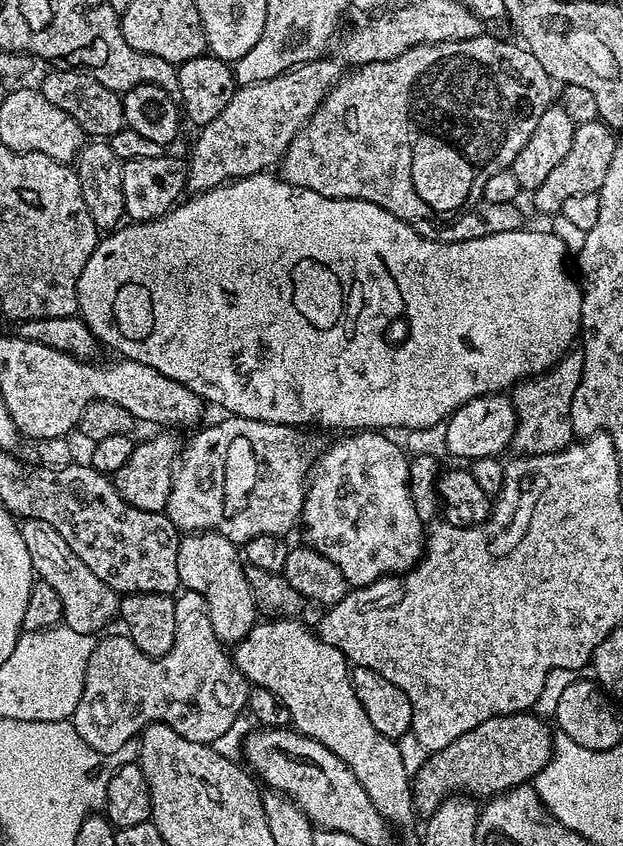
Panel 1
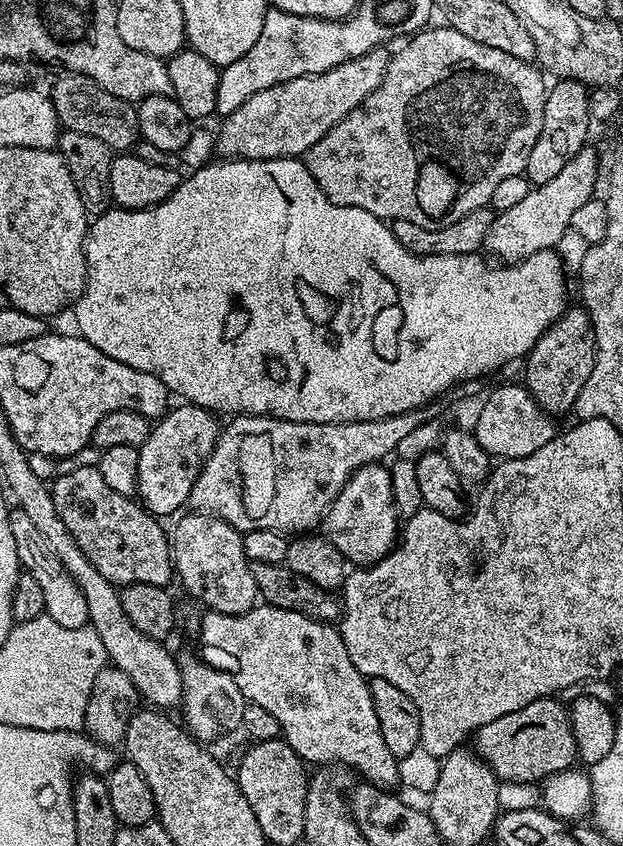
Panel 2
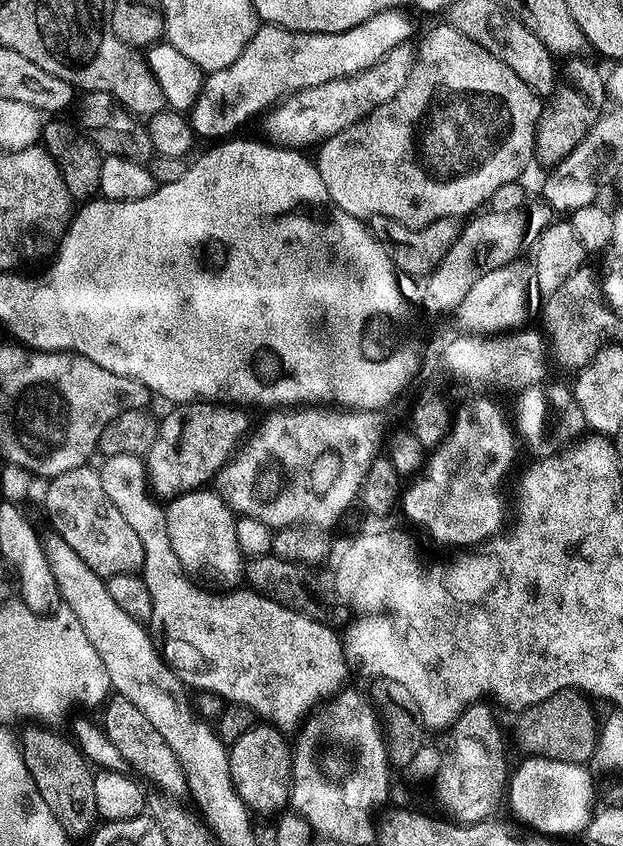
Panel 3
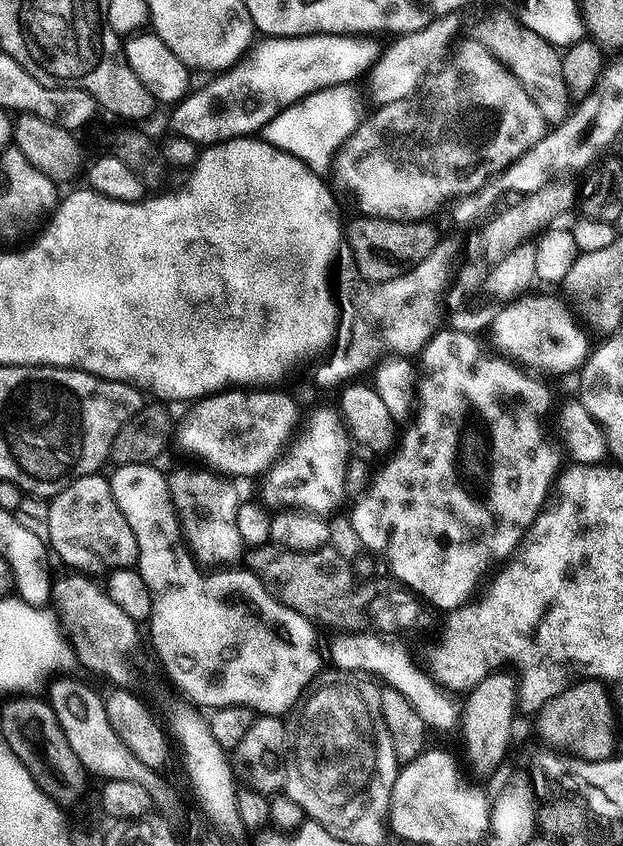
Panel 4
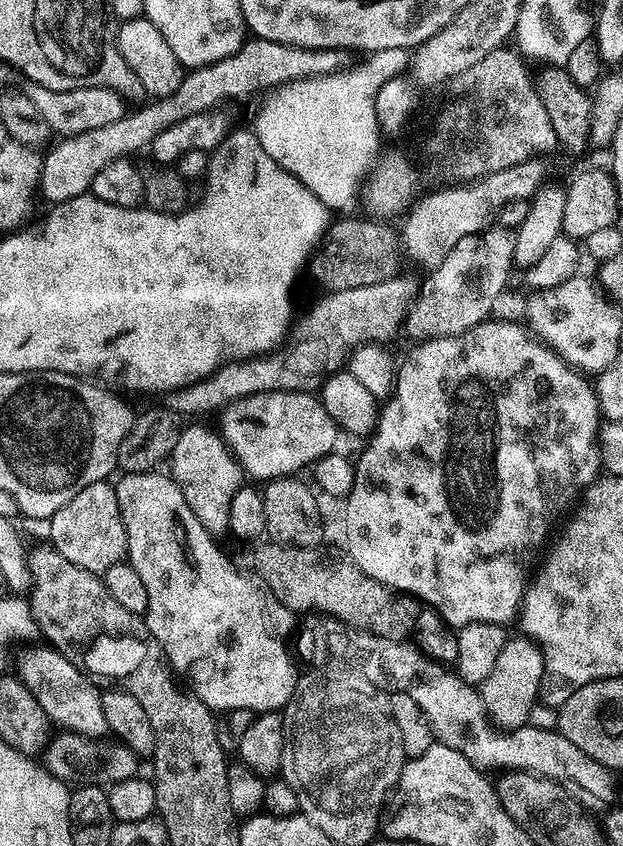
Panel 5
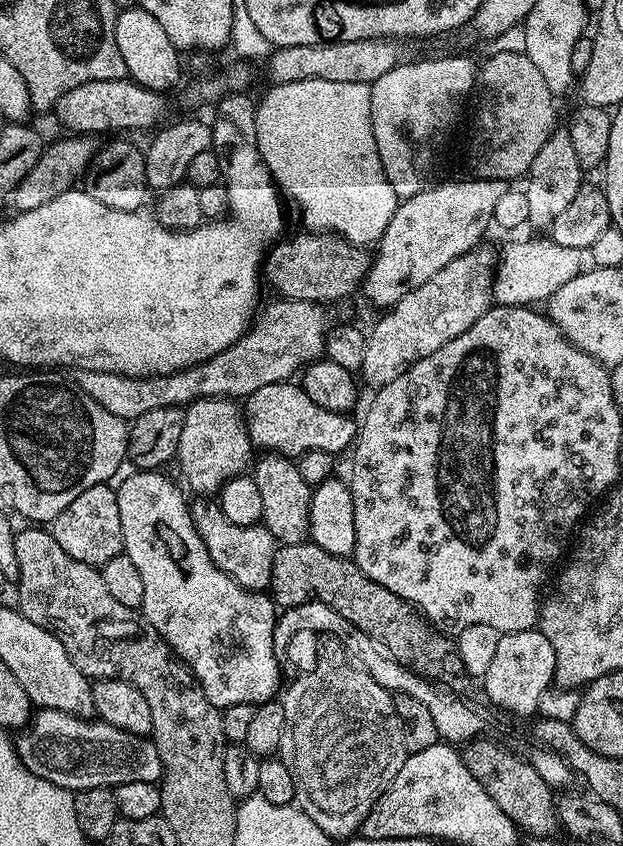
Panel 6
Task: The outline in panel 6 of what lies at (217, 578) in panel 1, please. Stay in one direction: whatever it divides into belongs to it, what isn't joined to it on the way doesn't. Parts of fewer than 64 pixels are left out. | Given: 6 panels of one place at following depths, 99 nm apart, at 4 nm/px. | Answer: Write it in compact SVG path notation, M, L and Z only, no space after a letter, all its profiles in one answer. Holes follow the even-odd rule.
M219 396L196 400L184 408L182 438L178 438L176 460L185 482L196 491L197 497L215 497L227 480L247 473L254 460L252 452L254 445L248 436L244 409L235 399Z

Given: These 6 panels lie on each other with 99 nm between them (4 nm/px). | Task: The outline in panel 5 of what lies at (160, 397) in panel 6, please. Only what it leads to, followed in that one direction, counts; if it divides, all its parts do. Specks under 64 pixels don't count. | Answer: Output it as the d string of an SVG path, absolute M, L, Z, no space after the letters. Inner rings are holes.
M399 278L383 280L370 286L354 286L350 290L328 292L297 324L295 321L290 339L283 346L262 356L224 363L206 378L167 393L166 407L181 418L204 418L200 416L207 412L219 413L233 400L254 394L315 393L323 388L324 381L332 373L345 367L354 349L362 344L387 345L388 340L402 332L417 295L417 281Z

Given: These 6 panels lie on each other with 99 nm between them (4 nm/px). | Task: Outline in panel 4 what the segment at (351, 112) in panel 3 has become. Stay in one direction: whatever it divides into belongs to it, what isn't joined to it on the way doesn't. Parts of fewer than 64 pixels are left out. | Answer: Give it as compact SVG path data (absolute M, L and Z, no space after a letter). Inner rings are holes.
M456 14L440 16L434 22L427 24L422 30L397 35L393 39L396 41L389 48L387 45L381 51L380 59L376 61L372 71L367 73L368 92L372 95L373 105L379 106L399 100L407 100L409 96L416 95L429 73L449 55L448 43L452 39L454 39L453 41L457 39L456 31L460 28L460 18Z

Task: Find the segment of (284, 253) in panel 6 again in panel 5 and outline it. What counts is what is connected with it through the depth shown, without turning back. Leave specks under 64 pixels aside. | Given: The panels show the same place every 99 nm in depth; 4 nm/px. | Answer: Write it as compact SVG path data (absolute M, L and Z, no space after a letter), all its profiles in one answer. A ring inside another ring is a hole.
M376 218L368 219L372 220L333 219L329 223L322 247L310 264L310 272L312 268L313 274L325 284L328 292L350 290L354 286L370 286L393 279L392 268L399 266L400 252L402 256L397 229L395 232L388 225L391 223L381 222Z

